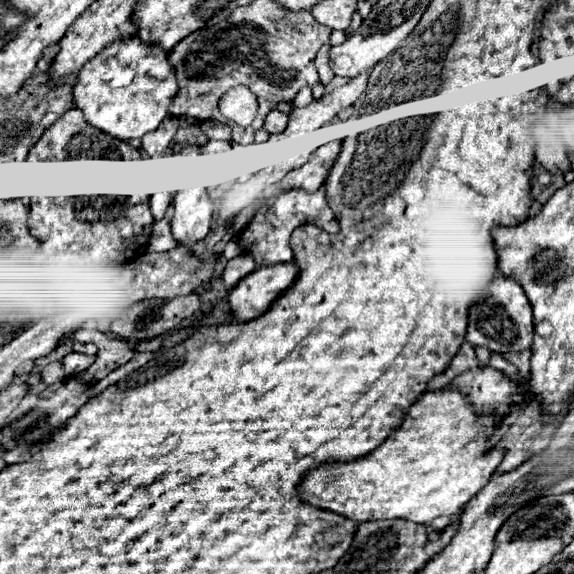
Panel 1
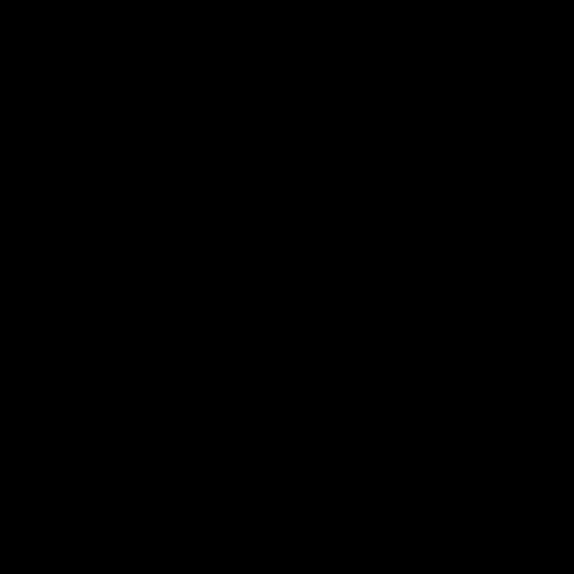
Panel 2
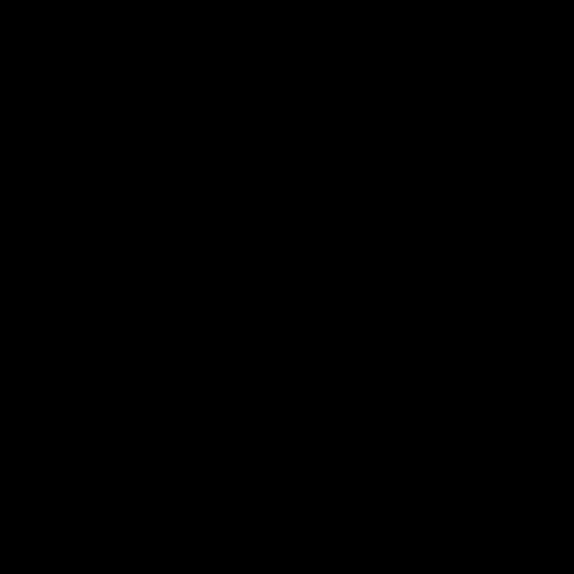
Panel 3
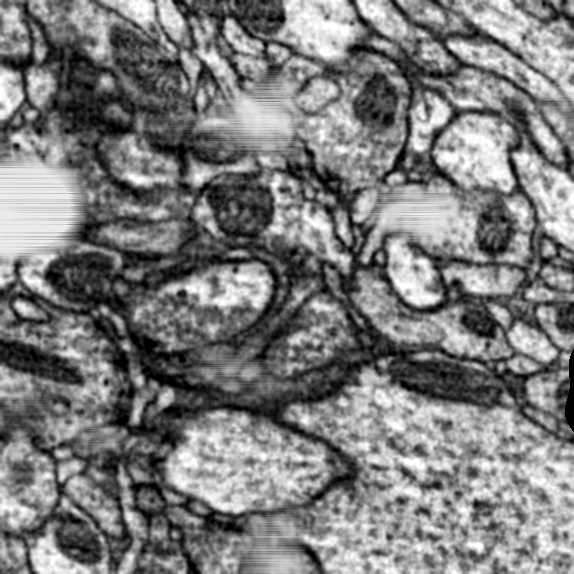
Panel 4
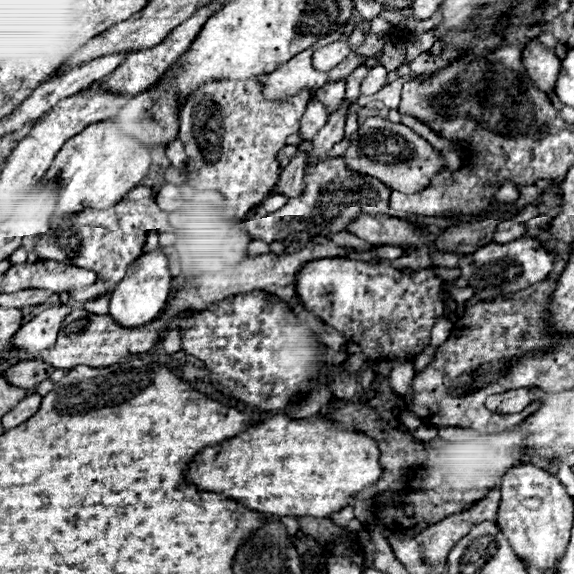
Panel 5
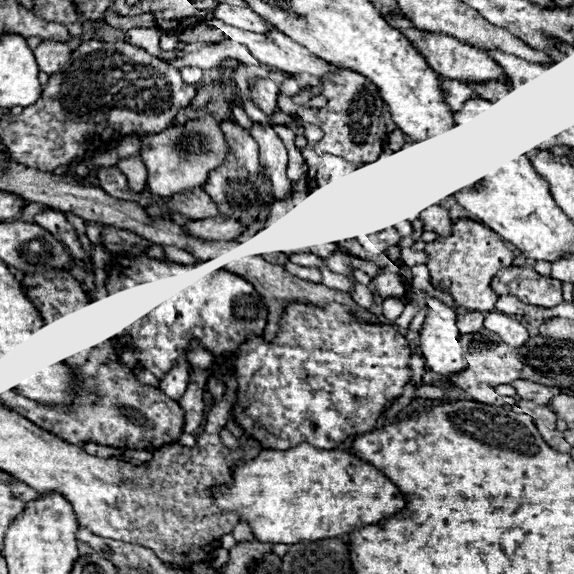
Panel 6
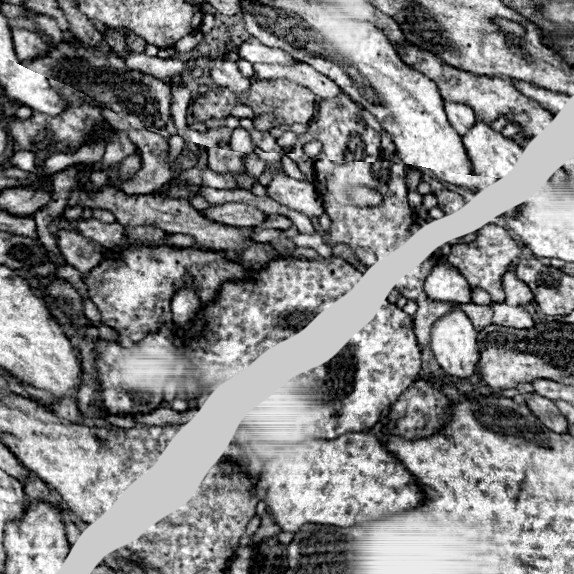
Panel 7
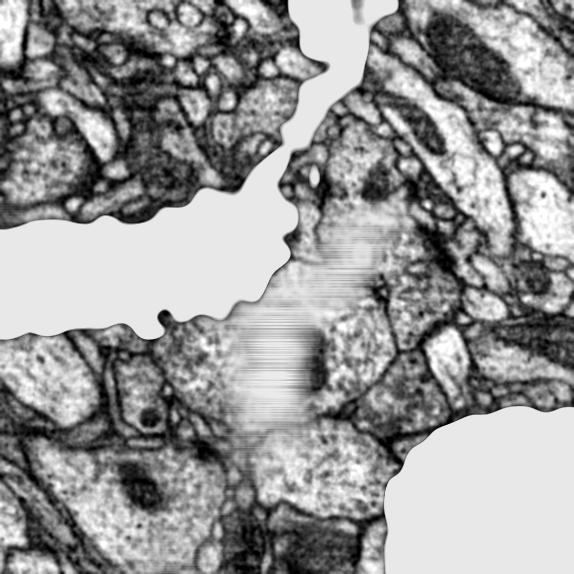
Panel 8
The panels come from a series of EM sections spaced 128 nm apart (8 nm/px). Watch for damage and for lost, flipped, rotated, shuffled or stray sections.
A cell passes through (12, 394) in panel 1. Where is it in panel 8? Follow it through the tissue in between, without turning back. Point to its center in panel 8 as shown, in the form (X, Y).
(485, 307)

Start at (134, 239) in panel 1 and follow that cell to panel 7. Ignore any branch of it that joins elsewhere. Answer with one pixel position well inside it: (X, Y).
(485, 262)

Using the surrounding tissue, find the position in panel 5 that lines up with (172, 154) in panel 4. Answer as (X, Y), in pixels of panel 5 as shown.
(415, 154)

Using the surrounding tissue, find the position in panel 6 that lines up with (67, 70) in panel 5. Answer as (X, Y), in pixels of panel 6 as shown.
(498, 36)

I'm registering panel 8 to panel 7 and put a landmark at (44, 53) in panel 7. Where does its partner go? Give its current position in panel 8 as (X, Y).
(61, 60)

